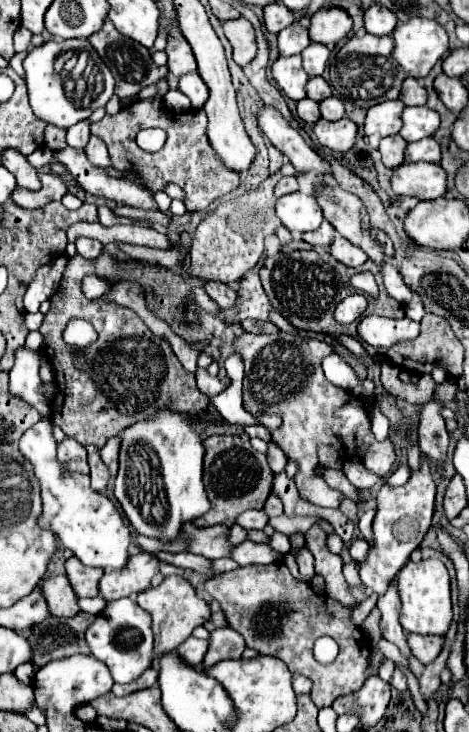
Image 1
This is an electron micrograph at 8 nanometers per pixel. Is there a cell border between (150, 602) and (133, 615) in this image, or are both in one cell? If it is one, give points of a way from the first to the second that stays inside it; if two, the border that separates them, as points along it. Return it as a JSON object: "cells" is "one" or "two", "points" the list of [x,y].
{"cells":"two","points":[[134,597],[135,602],[151,617],[151,630],[153,631],[154,638],[153,662],[155,664]]}

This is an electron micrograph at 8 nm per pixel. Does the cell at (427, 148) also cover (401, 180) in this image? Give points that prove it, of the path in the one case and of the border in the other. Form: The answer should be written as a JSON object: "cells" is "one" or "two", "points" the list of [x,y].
{"cells":"two","points":[[405,162],[428,162],[435,164],[439,163]]}

